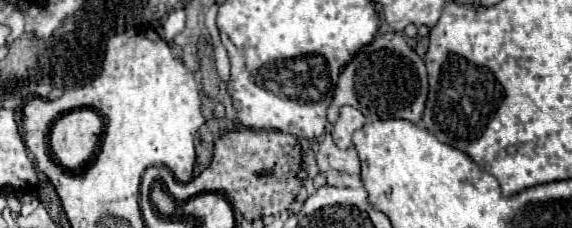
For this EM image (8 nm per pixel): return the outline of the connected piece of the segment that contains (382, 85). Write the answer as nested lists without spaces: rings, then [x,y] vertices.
[[[401,33],[377,35],[365,45],[351,63],[345,65],[335,87],[335,97],[327,109],[327,121],[335,123],[339,107],[363,101],[363,115],[373,119],[407,119],[417,125],[423,121],[423,109],[429,93],[427,71],[421,57],[407,45]]]

